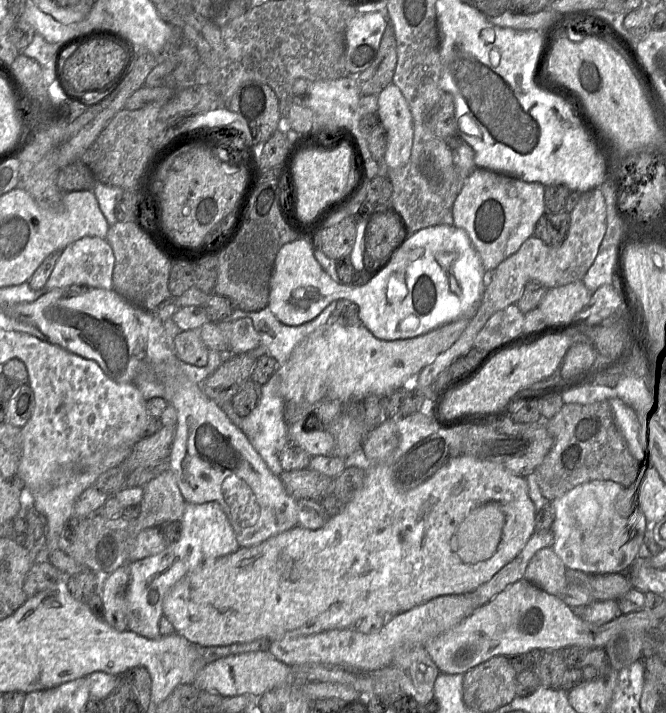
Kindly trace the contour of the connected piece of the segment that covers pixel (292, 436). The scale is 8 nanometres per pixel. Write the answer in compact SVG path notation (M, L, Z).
M295 422L288 425L288 439L311 457L319 455L333 455L334 438L325 428L304 428L304 422Z

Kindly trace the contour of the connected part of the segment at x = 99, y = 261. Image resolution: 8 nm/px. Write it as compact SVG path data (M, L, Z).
M83 237L60 252L55 267L43 288L44 292L69 286L84 286L90 288L113 289L113 270L115 257L106 239L98 237Z

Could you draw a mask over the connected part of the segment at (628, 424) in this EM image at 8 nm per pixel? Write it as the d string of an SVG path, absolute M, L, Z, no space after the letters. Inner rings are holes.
M619 398L607 401L610 404L616 425L628 442L632 454L637 458L645 458L642 431L635 410Z

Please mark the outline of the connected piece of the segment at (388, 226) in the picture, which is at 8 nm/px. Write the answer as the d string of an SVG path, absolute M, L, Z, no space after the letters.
M391 213L375 215L367 224L364 235L363 264L369 272L388 266L405 237L399 216Z

